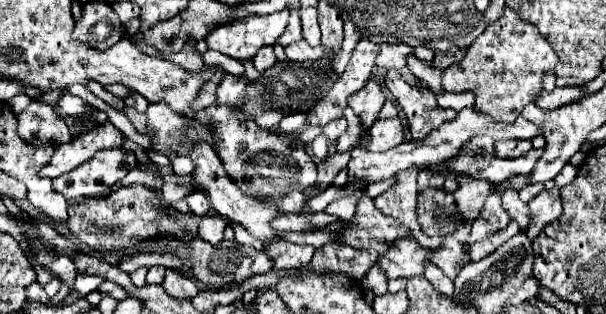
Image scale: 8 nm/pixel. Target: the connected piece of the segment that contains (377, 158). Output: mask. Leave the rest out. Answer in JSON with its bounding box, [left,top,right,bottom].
[349,107,541,183]

